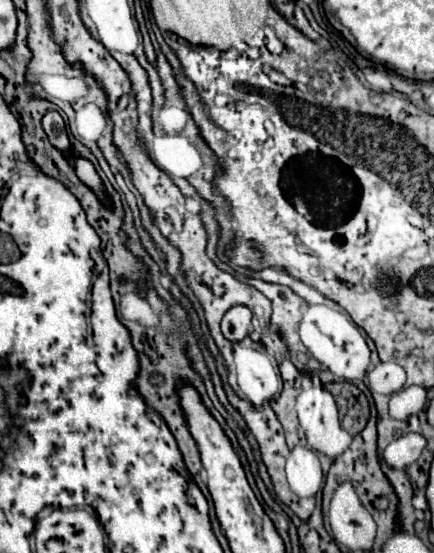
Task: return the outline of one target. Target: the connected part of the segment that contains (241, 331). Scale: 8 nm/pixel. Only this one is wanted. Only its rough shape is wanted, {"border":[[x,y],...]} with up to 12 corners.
{"border":[[231,306],[221,330],[227,340],[239,342],[249,334],[251,310]]}

